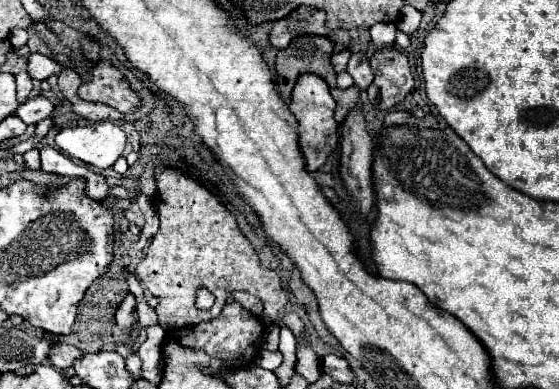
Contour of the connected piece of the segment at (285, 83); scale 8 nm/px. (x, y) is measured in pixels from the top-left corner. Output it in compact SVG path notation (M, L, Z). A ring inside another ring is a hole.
M297 36L291 44L277 52L275 70L279 92L285 102L291 102L291 92L301 74L315 74L323 78L329 88L337 88L335 70L329 64L333 56L333 42L323 36Z

